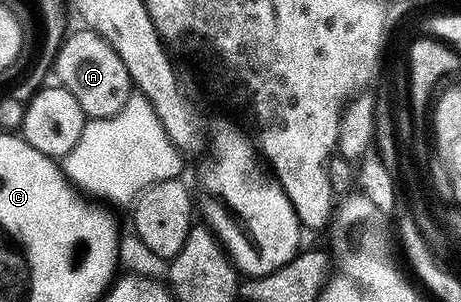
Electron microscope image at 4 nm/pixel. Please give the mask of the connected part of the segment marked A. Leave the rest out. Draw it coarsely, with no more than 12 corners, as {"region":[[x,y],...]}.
{"region":[[93,29],[68,34],[53,65],[86,118],[134,92],[123,59]]}

